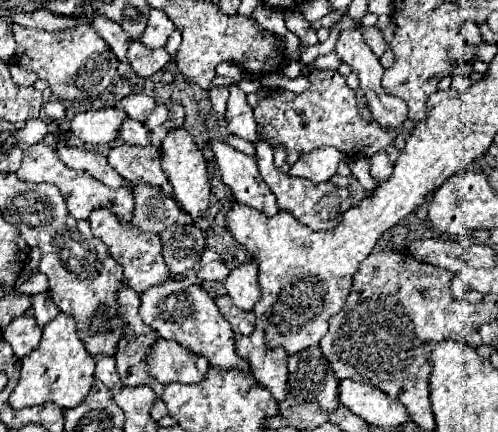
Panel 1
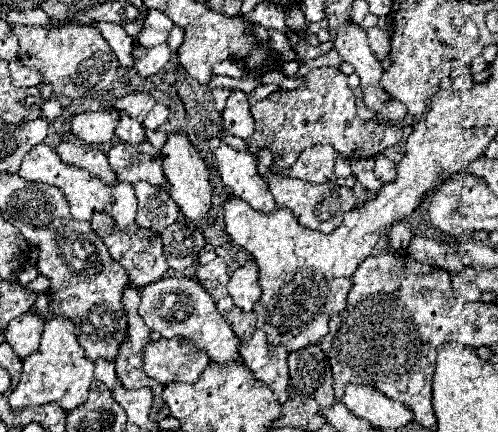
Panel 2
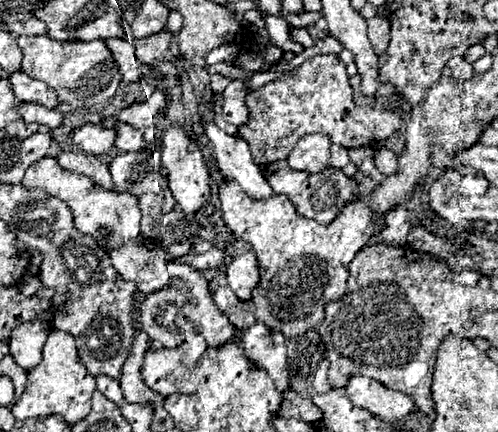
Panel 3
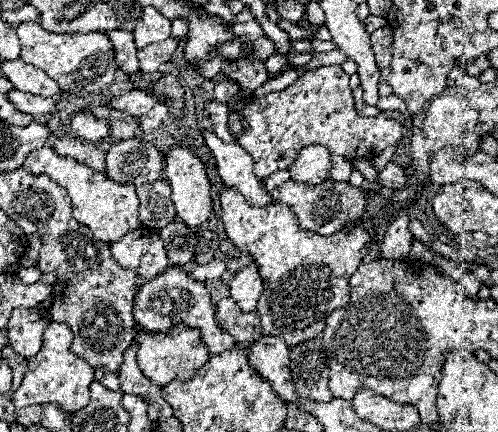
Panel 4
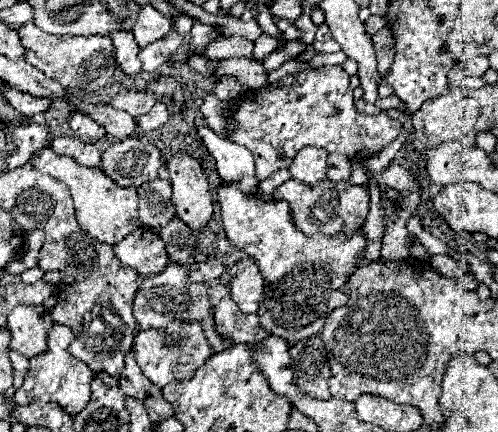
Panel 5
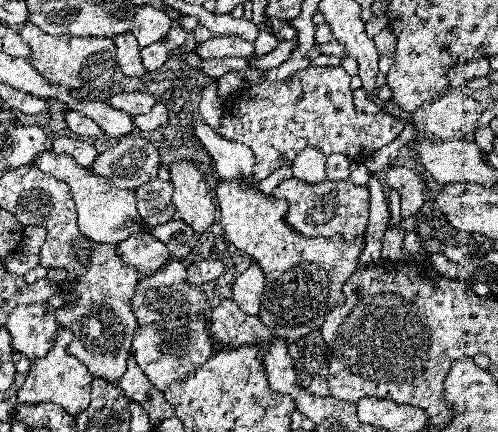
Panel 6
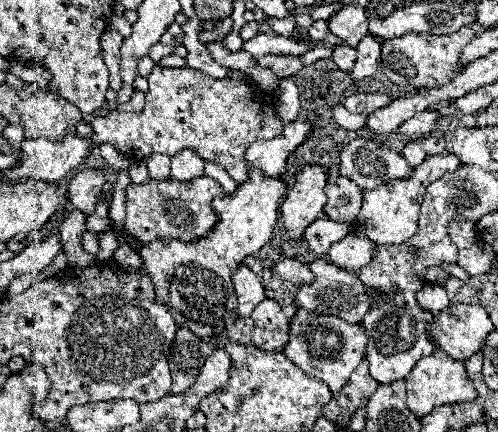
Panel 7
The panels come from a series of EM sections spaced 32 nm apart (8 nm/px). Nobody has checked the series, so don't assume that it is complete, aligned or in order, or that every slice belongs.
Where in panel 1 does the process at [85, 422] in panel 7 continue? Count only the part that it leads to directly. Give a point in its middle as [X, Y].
[365, 400]

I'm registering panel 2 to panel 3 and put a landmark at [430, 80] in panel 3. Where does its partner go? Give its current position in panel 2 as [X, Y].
[432, 91]

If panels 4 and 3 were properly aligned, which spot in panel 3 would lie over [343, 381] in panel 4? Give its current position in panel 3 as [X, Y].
[341, 370]

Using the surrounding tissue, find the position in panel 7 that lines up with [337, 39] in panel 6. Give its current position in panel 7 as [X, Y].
[160, 39]

